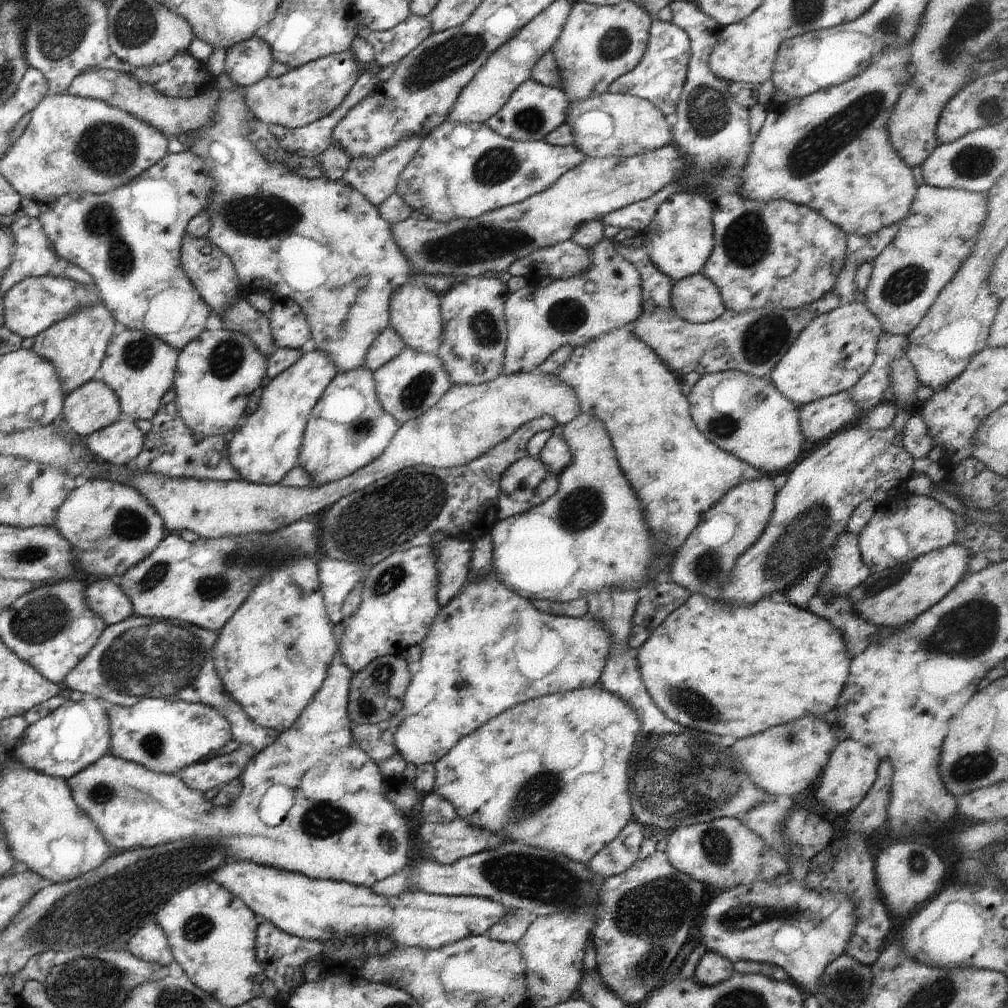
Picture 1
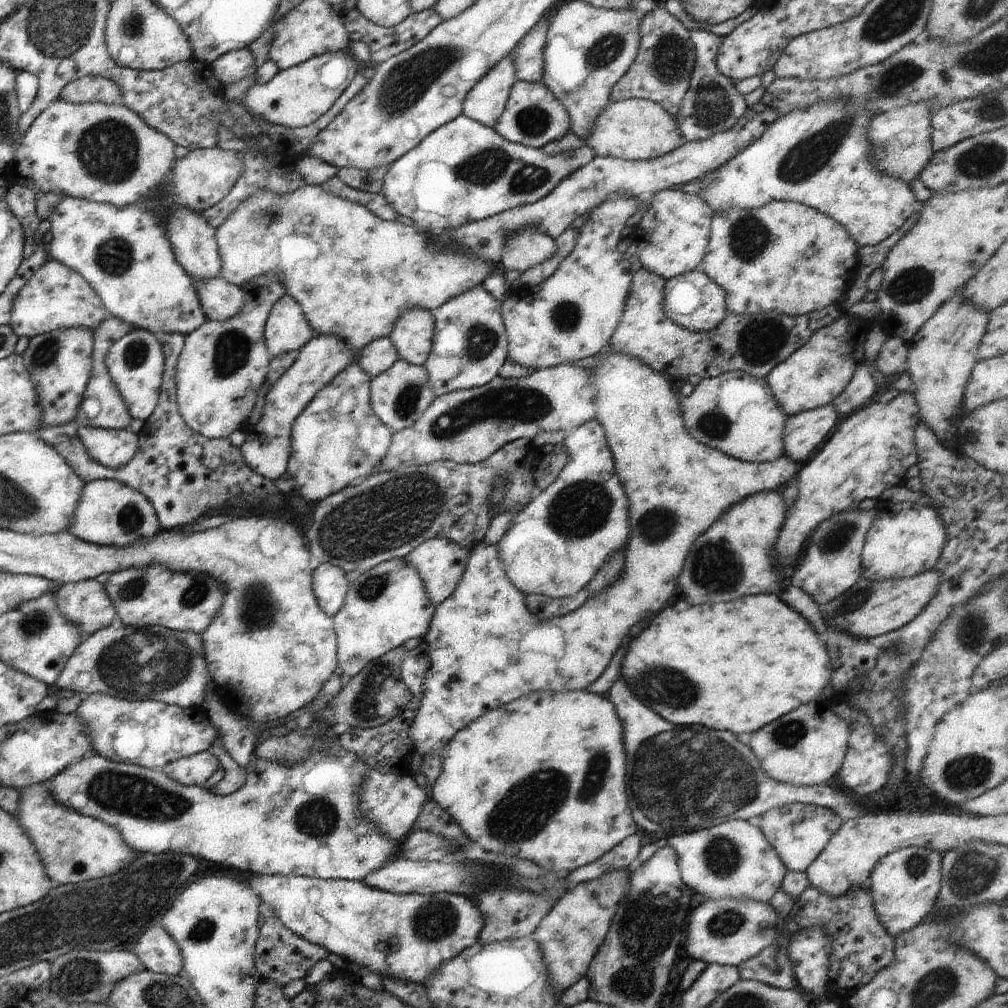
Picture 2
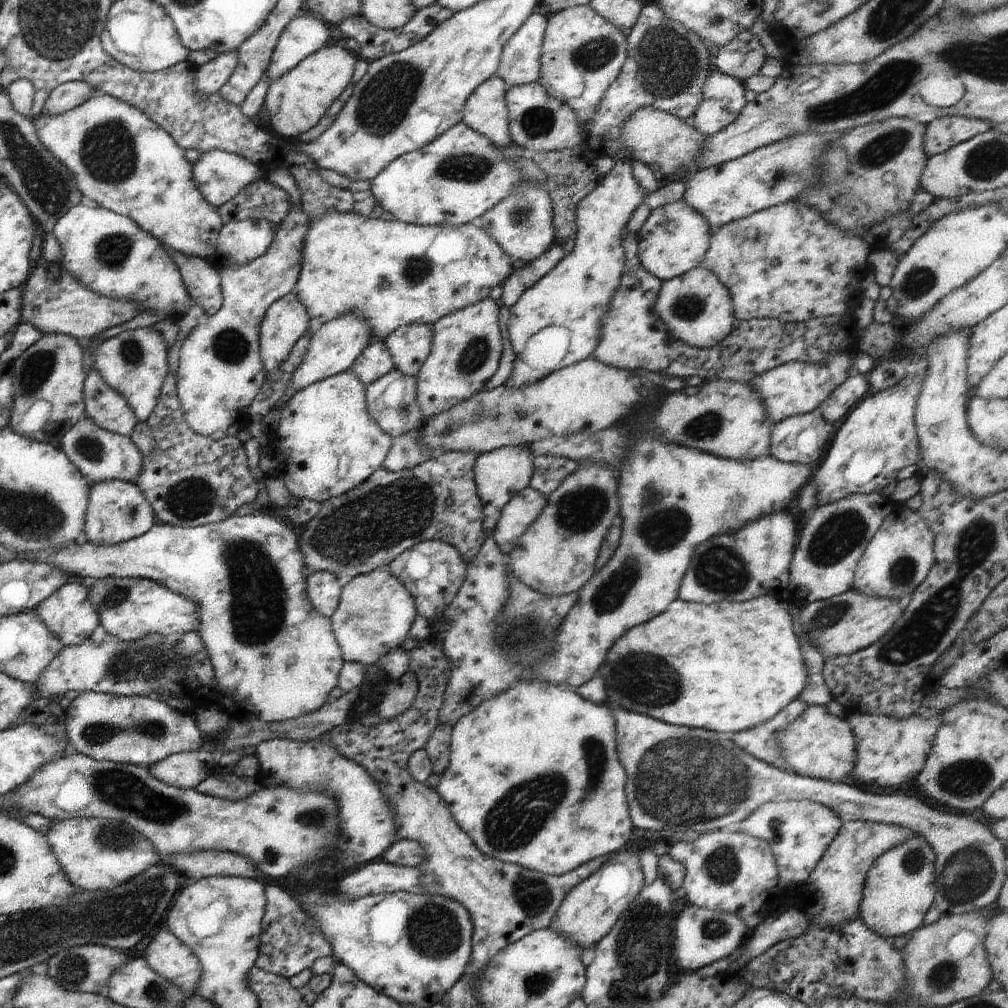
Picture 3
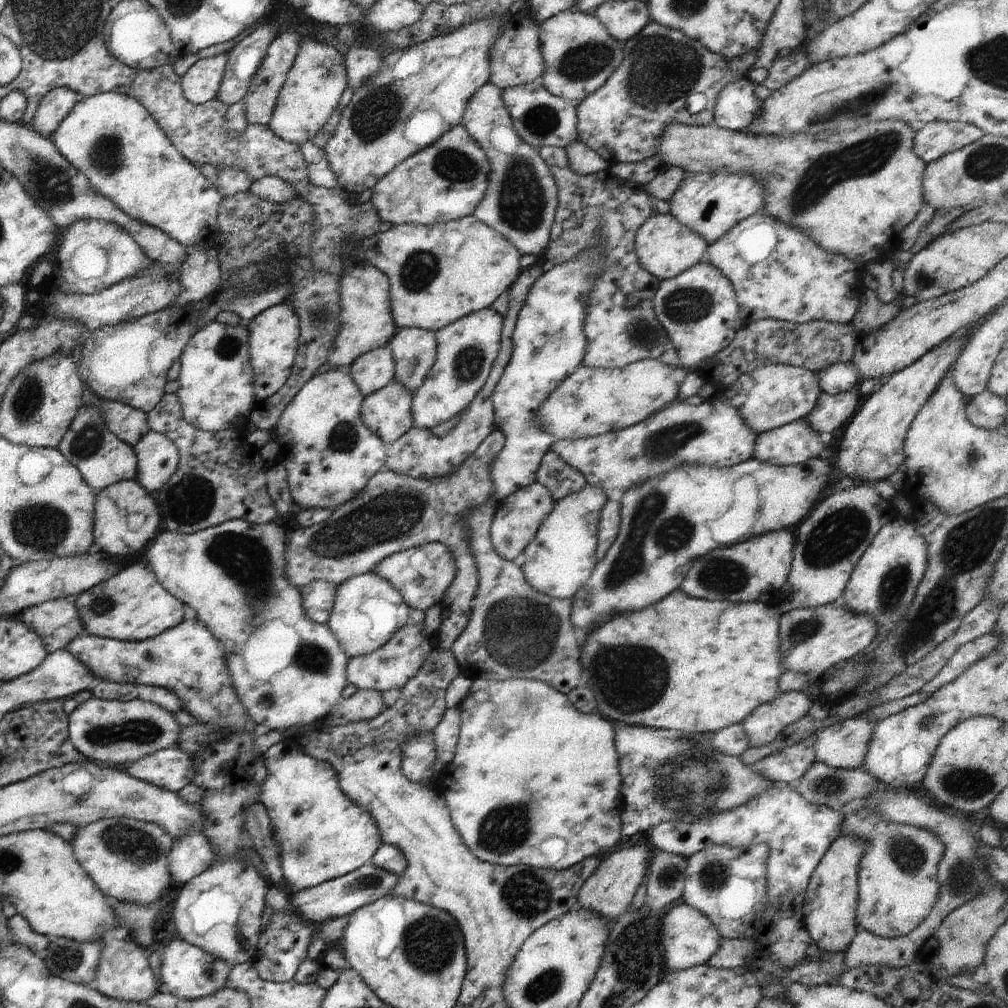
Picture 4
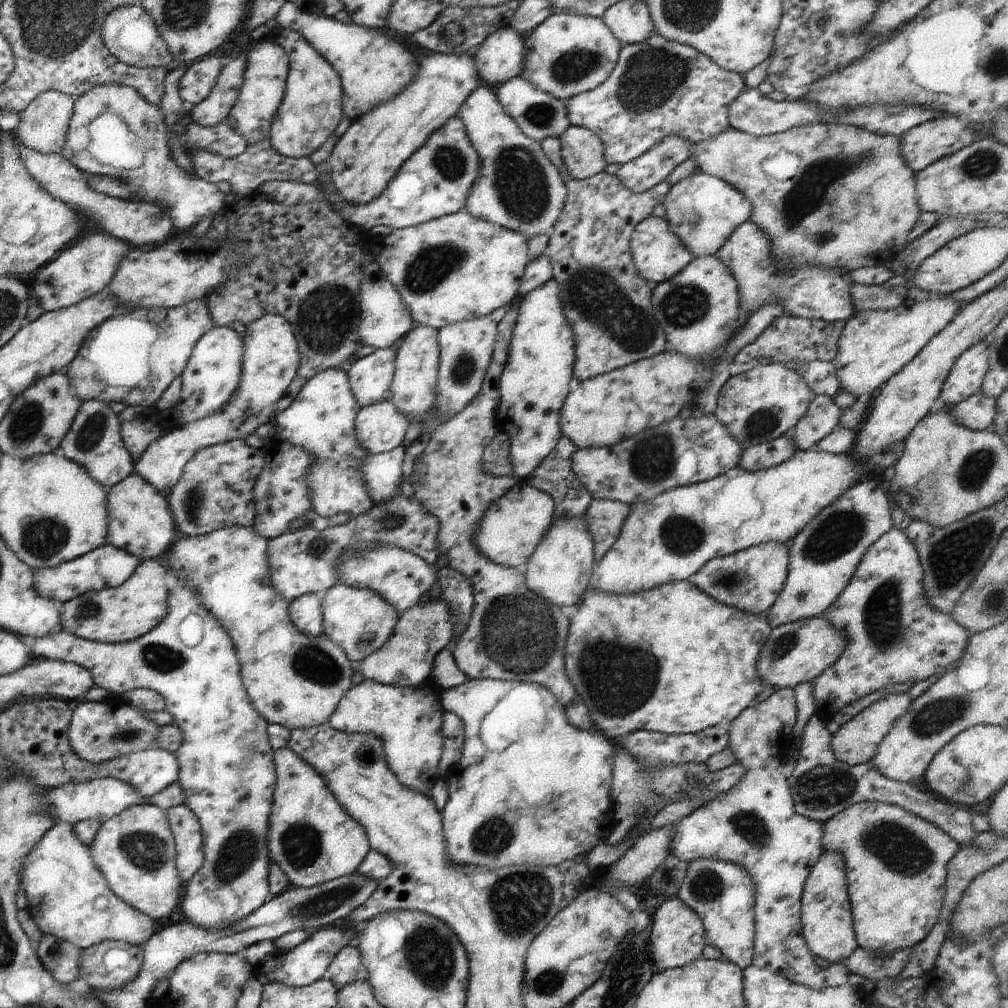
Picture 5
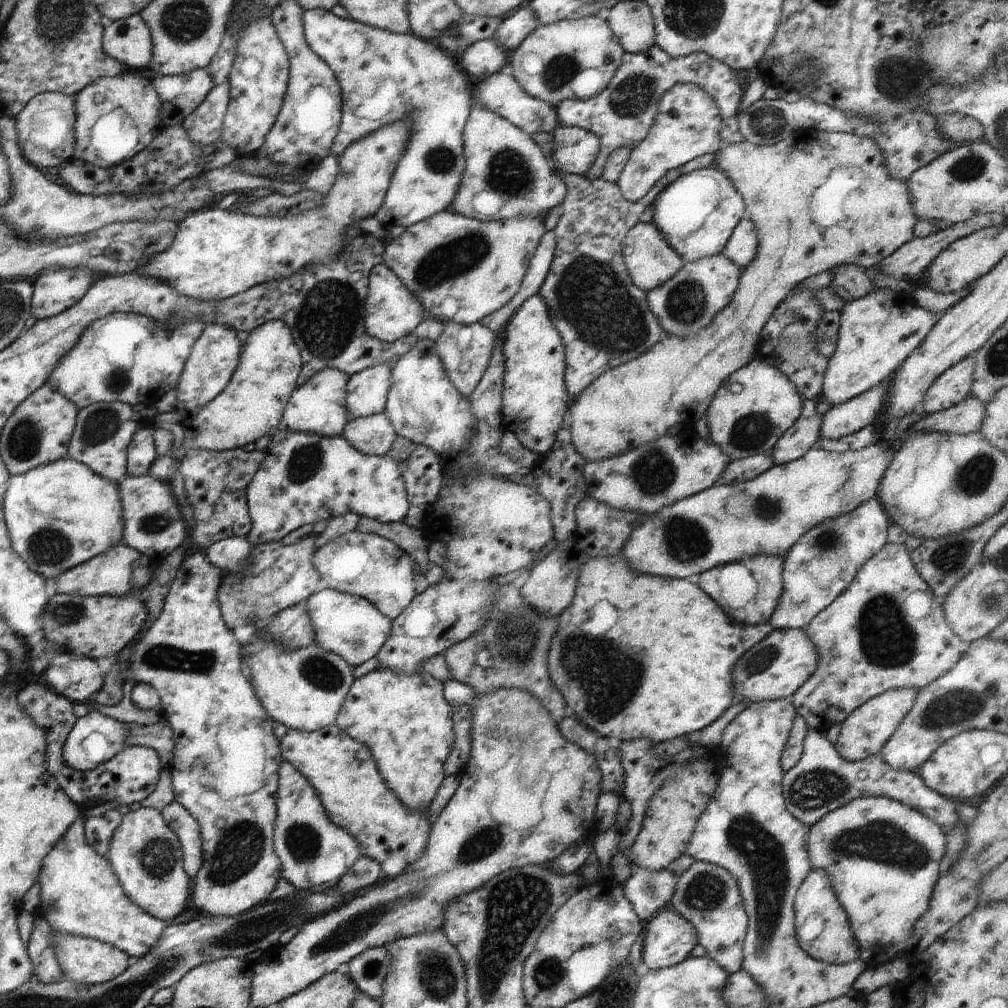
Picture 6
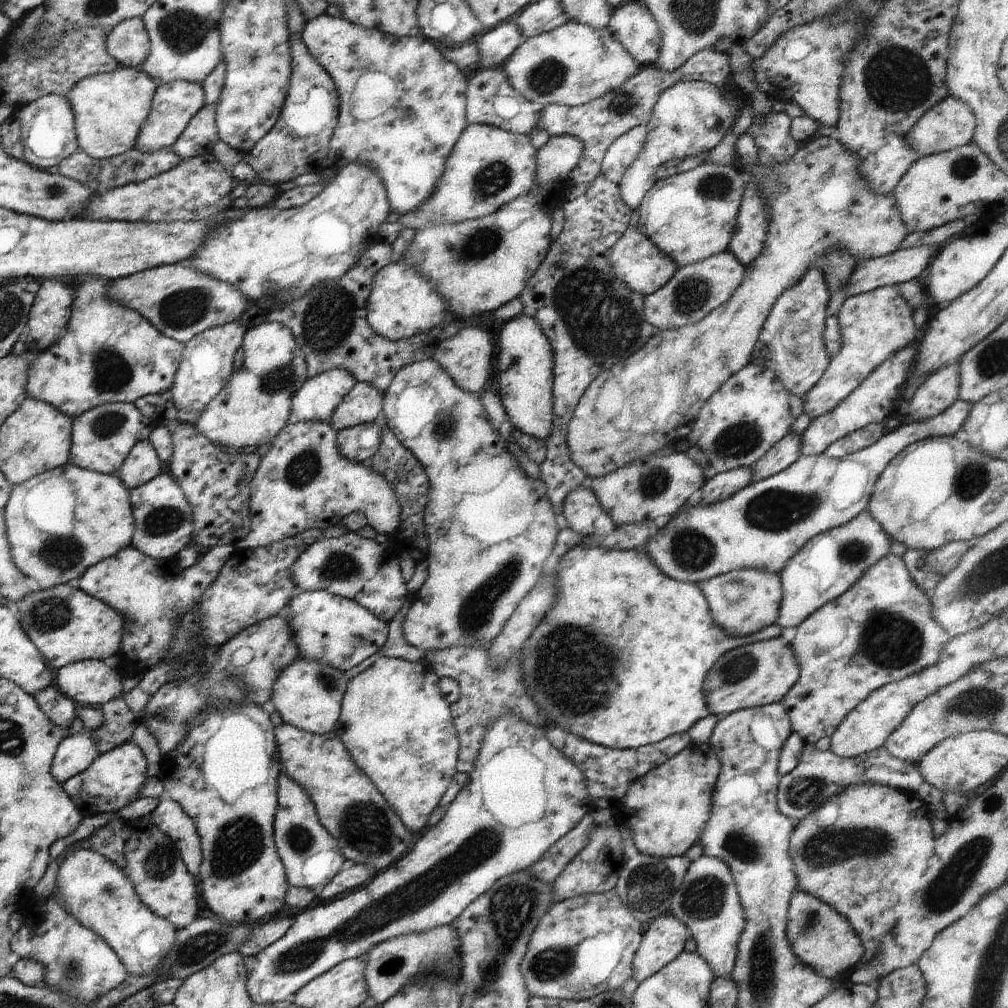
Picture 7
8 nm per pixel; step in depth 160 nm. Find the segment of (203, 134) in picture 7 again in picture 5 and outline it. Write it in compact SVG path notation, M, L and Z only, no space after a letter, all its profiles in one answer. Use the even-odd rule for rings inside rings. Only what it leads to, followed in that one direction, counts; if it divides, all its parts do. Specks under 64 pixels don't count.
M243 49L223 66L218 82L208 98L196 106L189 107L189 116L193 123L212 127L228 119L239 98L245 70L246 50Z

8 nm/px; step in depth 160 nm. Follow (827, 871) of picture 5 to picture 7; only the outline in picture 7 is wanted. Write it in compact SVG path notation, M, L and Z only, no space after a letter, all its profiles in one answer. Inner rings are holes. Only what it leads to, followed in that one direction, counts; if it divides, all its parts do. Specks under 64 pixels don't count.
M796 888L789 902L787 917L785 931L792 952L821 977L838 982L846 970L853 970L860 965L861 958L865 953L863 942L848 919L829 904Z

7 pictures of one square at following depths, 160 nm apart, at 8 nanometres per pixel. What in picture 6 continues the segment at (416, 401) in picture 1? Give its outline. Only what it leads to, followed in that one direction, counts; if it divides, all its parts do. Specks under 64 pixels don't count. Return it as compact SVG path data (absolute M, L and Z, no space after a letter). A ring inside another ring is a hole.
M384 413L348 421L341 435L363 455L386 455L397 437Z

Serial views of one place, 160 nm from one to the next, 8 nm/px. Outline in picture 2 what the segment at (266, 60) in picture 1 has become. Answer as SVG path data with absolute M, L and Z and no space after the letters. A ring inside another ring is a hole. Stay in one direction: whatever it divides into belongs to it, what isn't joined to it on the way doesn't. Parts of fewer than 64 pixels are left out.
M246 48L228 51L211 63L214 76L225 86L255 75L253 54Z

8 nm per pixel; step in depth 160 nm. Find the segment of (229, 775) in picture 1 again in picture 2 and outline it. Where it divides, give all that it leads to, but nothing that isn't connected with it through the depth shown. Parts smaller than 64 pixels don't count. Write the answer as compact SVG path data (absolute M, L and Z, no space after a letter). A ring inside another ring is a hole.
M210 751L179 758L157 769L184 786L196 786L208 780L220 768L220 761Z

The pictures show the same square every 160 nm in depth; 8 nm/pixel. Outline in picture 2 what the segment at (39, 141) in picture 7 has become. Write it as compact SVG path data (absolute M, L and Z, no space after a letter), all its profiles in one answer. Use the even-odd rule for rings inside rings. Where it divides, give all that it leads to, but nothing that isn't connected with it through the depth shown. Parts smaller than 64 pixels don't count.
M90 75L68 83L60 91L59 98L64 102L72 104L94 103L98 101L122 105L124 102L124 96L115 83L102 77Z

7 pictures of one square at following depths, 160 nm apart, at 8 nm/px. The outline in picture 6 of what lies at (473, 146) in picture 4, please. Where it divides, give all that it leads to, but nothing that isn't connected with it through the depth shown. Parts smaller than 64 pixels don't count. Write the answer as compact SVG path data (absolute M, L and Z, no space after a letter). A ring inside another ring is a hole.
M305 9L302 16L305 41L330 66L342 86L341 123L330 149L331 154L338 158L353 142L394 121L406 118L411 123L405 151L393 170L385 201L374 217L386 228L407 228L441 210L448 210L465 170L463 130L471 113L473 94L468 78L456 70L453 60L432 41L412 33L393 33L338 17L324 9ZM366 64L370 74L364 74ZM362 82L392 86L390 100L394 110L376 122L354 116L346 104L350 100L352 84Z

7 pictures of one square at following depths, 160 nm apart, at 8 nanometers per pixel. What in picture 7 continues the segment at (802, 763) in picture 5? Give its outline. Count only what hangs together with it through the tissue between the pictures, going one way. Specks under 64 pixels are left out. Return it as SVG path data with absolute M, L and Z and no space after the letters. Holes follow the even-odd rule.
M806 744L803 748L799 765L779 780L777 788L778 810L795 822L804 818L814 809L822 806L825 800L844 787L856 783L880 783L892 789L906 791L912 796L918 796L926 808L932 811L945 813L943 792L927 783L917 765L892 756L884 746L869 753L864 753L854 758L840 758L833 755L830 750L821 751L815 744Z

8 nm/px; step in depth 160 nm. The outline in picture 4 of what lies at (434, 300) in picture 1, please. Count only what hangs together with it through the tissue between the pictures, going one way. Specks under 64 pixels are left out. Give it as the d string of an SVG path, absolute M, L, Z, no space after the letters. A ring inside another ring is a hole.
M404 327L388 341L395 358L393 380L411 393L419 390L432 370L437 357L435 332L416 327Z

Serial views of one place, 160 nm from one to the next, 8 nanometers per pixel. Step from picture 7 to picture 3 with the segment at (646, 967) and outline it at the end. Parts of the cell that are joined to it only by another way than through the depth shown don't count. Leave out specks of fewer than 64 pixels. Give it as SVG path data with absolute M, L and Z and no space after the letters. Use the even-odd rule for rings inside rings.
M690 905L681 911L674 926L674 954L676 966L694 970L730 956L736 948L747 943L752 930L734 913L721 910L703 909Z

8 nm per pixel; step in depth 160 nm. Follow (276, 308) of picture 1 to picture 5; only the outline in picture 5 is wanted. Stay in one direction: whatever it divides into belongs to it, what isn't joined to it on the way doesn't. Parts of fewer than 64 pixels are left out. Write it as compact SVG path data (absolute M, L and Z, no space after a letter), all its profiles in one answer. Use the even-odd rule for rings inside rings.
M280 315L263 316L261 319L255 320L252 324L249 324L246 327L245 332L246 335L242 338L244 348L242 355L242 372L240 384L238 388L232 393L232 396L229 398L229 401L224 406L222 406L221 409L218 409L216 412L213 412L212 414L209 414L208 416L205 416L200 420L182 424L178 428L172 430L172 432L164 435L163 437L160 436L144 451L144 454L142 454L140 460L138 462L135 462L135 472L140 474L140 476L142 476L142 478L144 478L146 482L149 482L152 486L155 486L156 490L162 492L162 490L166 490L166 488L173 487L178 482L178 480L180 480L180 477L182 476L182 471L184 470L184 465L188 461L192 460L193 456L200 449L211 447L228 441L233 441L234 439L246 439L248 438L248 436L250 436L250 434L254 434L254 432L258 430L258 426L262 426L262 424L268 424L269 422L274 422L274 416L276 416L275 413L277 412L278 401L280 400L280 398L282 398L282 396L284 396L284 392L286 392L286 389L288 388L288 386L290 386L290 383L294 380L298 367L300 366L300 353L298 352L297 340L296 338L294 338L294 334L292 334L292 329L289 322L283 316Z

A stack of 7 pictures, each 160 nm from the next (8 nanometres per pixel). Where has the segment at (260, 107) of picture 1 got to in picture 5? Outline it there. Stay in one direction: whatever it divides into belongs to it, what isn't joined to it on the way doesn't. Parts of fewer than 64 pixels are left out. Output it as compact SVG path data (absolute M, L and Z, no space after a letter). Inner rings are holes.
M272 27L269 38L284 48L290 68L284 99L270 126L270 144L283 156L309 158L330 138L342 120L342 82L338 72L298 32Z

